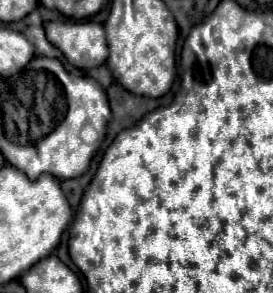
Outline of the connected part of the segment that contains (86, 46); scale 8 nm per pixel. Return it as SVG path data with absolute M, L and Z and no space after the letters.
M50 22L46 24L46 36L66 56L66 60L80 70L102 66L108 58L108 46L102 24Z

